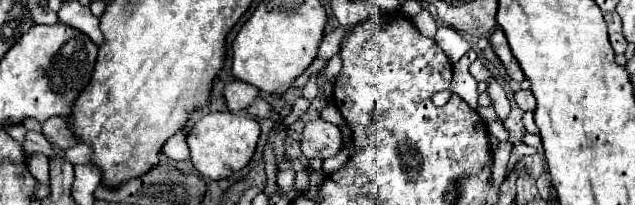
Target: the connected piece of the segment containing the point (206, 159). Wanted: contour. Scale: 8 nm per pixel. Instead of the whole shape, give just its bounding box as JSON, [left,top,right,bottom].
[188,112,260,180]

